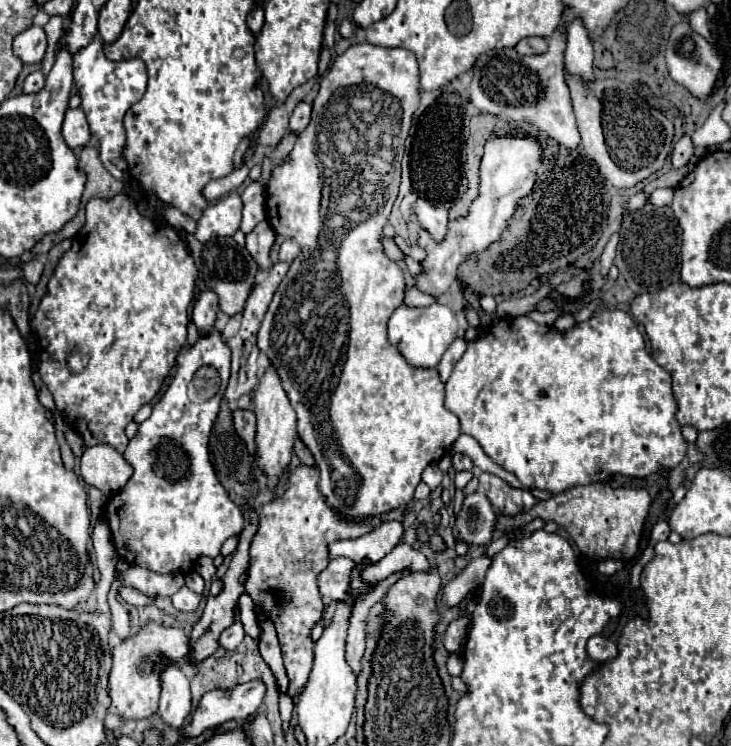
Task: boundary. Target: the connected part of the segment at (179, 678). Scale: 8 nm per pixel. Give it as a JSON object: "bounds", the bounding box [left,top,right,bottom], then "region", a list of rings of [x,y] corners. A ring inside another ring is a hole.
{"bounds":[158,667,192,729],"region":[[[166,667],[162,677],[162,695],[160,695],[160,711],[158,715],[172,729],[182,729],[192,713],[192,697],[190,697],[190,681],[186,673],[178,667]]]}

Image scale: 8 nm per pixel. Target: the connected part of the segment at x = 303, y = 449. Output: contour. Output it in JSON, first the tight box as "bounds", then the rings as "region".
{"bounds":[294,439,314,465],"region":[[[296,439],[296,443],[294,443],[294,453],[298,455],[298,459],[300,459],[304,465],[314,465],[314,457],[312,457],[310,449],[308,449],[300,439]]]}

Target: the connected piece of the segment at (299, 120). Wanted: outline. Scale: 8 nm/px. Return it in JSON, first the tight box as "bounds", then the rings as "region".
{"bounds":[290,103,312,133],"region":[[[298,103],[298,107],[294,109],[292,113],[292,119],[290,119],[290,131],[292,133],[300,133],[306,129],[308,121],[310,121],[310,113],[312,113],[312,103]]]}

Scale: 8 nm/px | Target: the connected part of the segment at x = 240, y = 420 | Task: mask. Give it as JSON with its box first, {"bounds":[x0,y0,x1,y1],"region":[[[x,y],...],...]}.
{"bounds":[234,411,256,455],"region":[[[234,411],[234,427],[236,433],[246,441],[246,447],[250,455],[254,455],[254,427],[256,427],[256,415],[252,411]]]}

